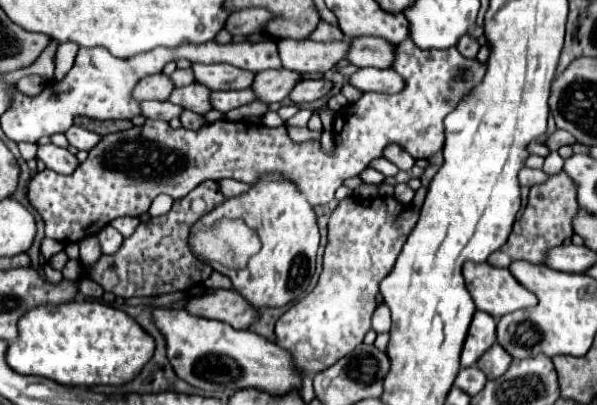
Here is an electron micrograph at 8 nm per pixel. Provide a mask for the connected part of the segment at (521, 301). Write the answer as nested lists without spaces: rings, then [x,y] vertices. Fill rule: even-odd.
[[[466,263],[462,273],[466,279],[466,289],[472,295],[476,309],[494,315],[494,319],[500,319],[506,313],[526,309],[526,307],[532,307],[538,303],[536,295],[532,291],[528,291],[522,283],[518,283],[518,279],[508,269],[492,267],[488,263]]]

